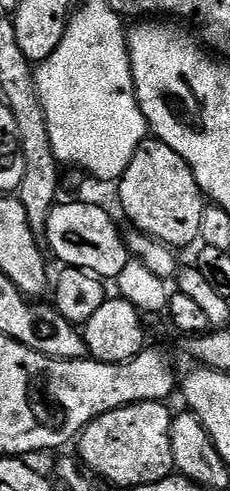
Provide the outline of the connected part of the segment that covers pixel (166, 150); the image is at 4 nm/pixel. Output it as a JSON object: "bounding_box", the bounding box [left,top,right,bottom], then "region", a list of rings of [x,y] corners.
{"bounding_box":[116,136,207,248],"region":[[[146,136],[139,144],[135,156],[131,156],[131,164],[121,173],[116,186],[126,216],[133,221],[132,225],[142,234],[150,234],[152,238],[159,239],[165,246],[174,248],[189,246],[200,236],[201,225],[205,222],[207,199],[201,193],[187,160],[183,160],[183,156],[179,156],[179,152],[175,152],[175,148],[163,144],[157,138]]]}

